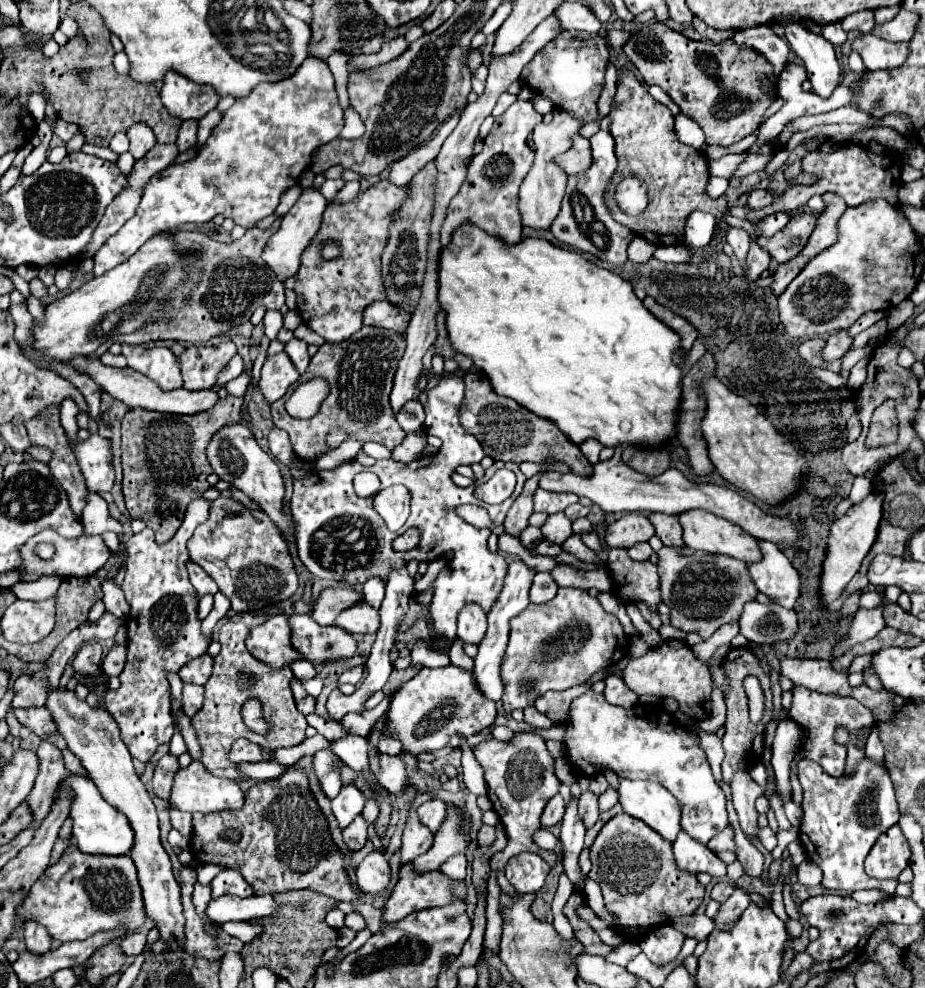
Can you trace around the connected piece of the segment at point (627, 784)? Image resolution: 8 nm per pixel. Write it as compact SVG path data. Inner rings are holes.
M620 779L618 801L624 813L642 819L668 841L680 831L680 809L674 795L652 781Z

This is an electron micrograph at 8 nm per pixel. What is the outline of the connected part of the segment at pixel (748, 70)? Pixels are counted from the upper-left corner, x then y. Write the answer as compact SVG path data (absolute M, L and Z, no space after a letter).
M656 21L644 25L632 39L628 39L624 53L648 85L660 85L678 103L680 111L704 129L706 145L734 145L746 135L754 133L762 123L766 109L776 101L776 97L766 97L766 89L774 85L774 81L770 81L770 61L766 61L766 57L760 53L754 53L754 49L738 51L734 39L724 41L722 45L714 45L710 41L692 41L668 25Z

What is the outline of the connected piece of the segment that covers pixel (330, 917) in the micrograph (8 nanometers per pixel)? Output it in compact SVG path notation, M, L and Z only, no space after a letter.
M332 909L328 911L326 915L326 923L332 927L332 929L342 929L344 927L344 913L340 909Z

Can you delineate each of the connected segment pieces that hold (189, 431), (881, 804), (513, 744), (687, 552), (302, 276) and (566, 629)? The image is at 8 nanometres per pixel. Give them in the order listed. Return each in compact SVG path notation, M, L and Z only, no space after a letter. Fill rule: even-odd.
M226 395L214 409L194 415L170 415L146 409L130 409L122 419L122 491L132 519L144 521L156 535L158 545L166 543L178 531L186 505L210 487L206 477L212 467L206 457L206 445L212 435L228 423L240 421L244 399Z
M864 757L852 775L842 777L830 777L826 771L812 769L812 765L814 763L808 759L798 765L798 779L804 791L800 843L804 845L806 857L824 871L822 887L840 893L852 893L856 889L882 889L888 895L894 895L898 885L896 879L874 879L864 871L864 859L876 839L900 819L886 765Z
M518 731L510 741L482 741L480 745L474 747L474 755L478 763L484 767L484 779L488 783L488 799L494 805L494 811L500 815L500 821L504 825L508 845L496 853L494 859L490 859L490 881L488 881L488 905L486 905L486 915L488 915L488 927L486 927L486 937L484 945L492 951L498 951L500 945L500 933L502 933L502 919L500 919L500 885L496 881L498 871L502 871L508 863L510 857L522 853L522 851L532 851L538 853L550 867L556 867L558 855L554 851L544 851L540 849L532 835L542 827L540 825L540 815L544 805L548 803L550 797L558 793L560 781L554 773L554 759L546 749L546 743L540 735L536 733L524 733Z
M662 547L658 551L658 575L660 575L660 593L662 601L670 607L670 625L682 631L696 631L702 639L708 639L726 623L736 623L744 603L754 601L758 595L758 589L754 587L748 569L744 567L744 561L738 561L734 557L726 555L712 555L704 551L692 551L688 547L684 549L670 549Z
M378 181L360 193L354 201L334 207L328 205L322 217L322 227L306 247L298 269L296 295L302 321L322 335L328 343L340 343L362 327L362 309L372 301L384 299L380 255L388 239L388 225L392 213L406 197L404 187L396 187L390 181ZM334 241L340 247L340 257L324 259L320 247Z
M560 587L556 597L548 603L542 605L528 605L526 611L516 615L510 621L510 641L508 641L508 651L502 661L502 681L504 681L504 709L514 711L514 709L526 709L534 705L534 701L544 695L546 691L564 691L574 685L586 683L594 673L608 669L616 665L626 655L626 649L620 647L618 641L628 641L628 635L624 633L620 621L606 613L602 605L588 595L584 589L574 589L574 587Z

